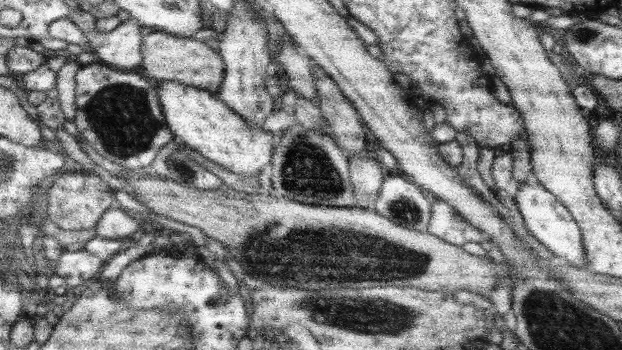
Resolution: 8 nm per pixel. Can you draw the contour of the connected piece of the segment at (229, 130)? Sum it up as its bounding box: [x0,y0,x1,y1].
[154,81,273,177]

